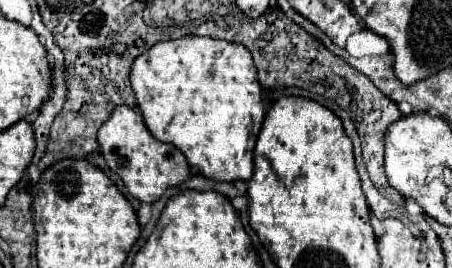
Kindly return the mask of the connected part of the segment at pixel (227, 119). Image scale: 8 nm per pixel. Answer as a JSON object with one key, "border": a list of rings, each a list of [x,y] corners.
{"border":[[[187,35],[175,41],[153,45],[151,51],[139,55],[129,75],[137,109],[141,111],[151,135],[163,143],[173,143],[201,175],[215,181],[247,181],[253,175],[253,149],[265,109],[261,103],[261,85],[249,51],[235,41]]]}

